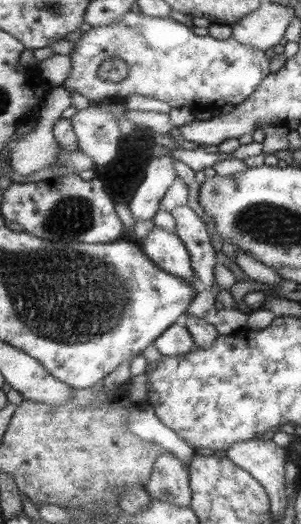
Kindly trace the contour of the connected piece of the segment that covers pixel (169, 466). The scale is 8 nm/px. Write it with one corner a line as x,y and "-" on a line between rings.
164,452
155,459
143,488
157,500
186,507
191,498
189,484
189,465
187,468
175,455

